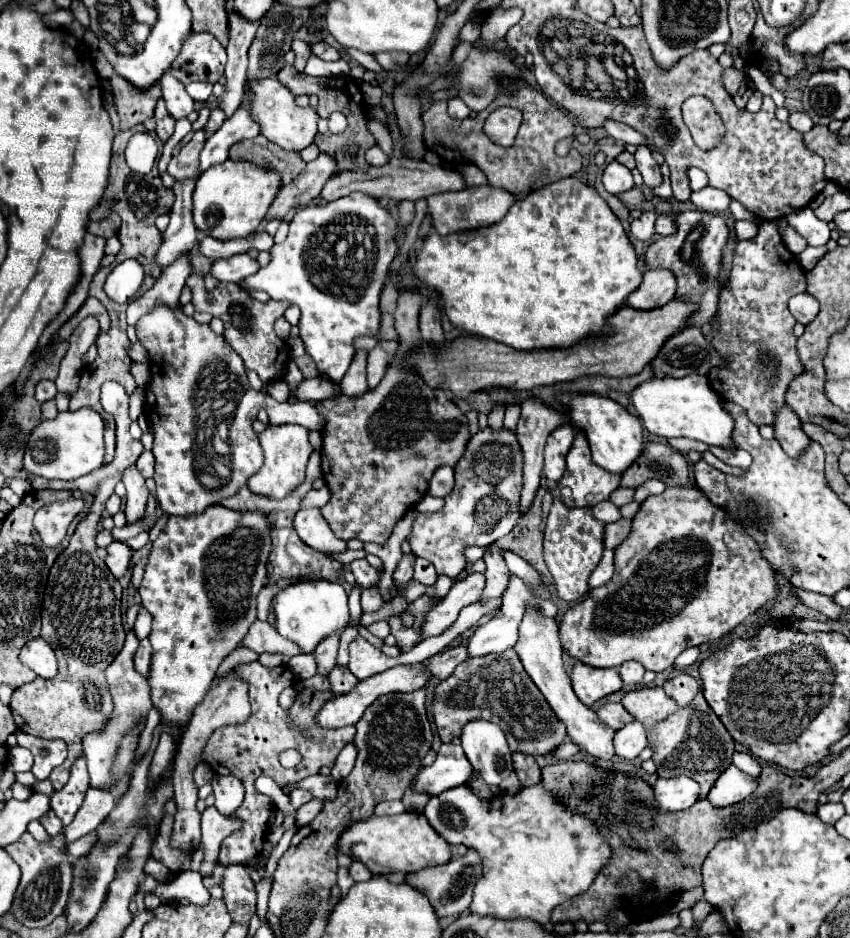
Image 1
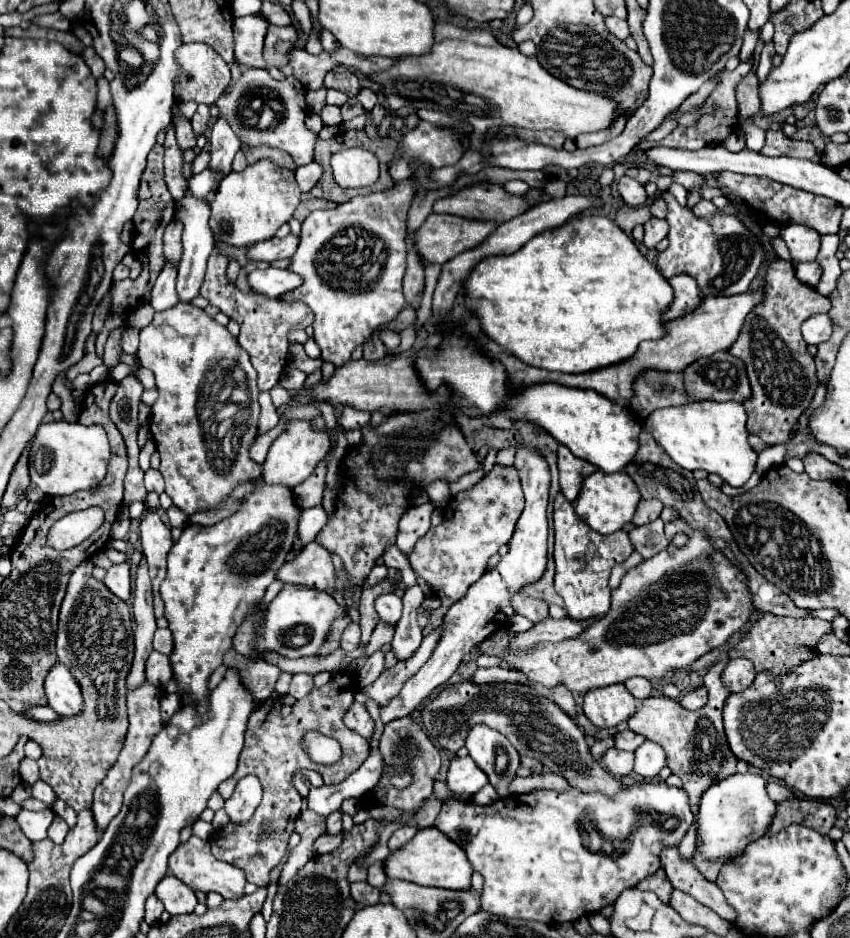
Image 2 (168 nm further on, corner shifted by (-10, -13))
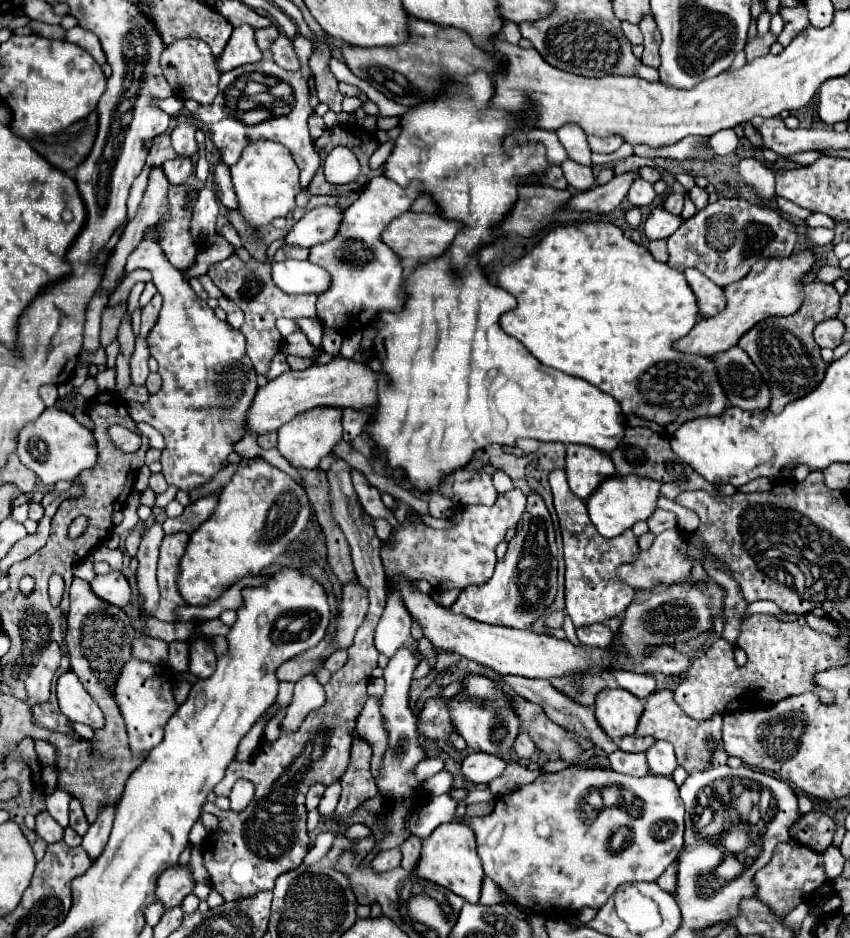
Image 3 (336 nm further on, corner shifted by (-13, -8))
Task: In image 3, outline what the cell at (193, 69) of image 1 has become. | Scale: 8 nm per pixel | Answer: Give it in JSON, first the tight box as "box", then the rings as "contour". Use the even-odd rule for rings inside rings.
{"box":[161,39,221,105],"contour":[[[179,39],[171,43],[161,55],[161,67],[163,67],[163,75],[169,81],[169,85],[183,99],[195,99],[201,105],[209,105],[219,93],[221,71],[217,65],[217,57],[211,53],[209,45],[201,39]]]}

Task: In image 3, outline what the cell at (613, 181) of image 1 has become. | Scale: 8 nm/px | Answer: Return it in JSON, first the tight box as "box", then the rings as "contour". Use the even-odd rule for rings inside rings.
{"box":[627,177,655,207],"contour":[[[635,177],[629,193],[627,193],[627,199],[631,201],[631,205],[635,207],[643,207],[643,205],[649,205],[653,199],[655,199],[655,191],[653,191],[653,185],[641,177]]]}

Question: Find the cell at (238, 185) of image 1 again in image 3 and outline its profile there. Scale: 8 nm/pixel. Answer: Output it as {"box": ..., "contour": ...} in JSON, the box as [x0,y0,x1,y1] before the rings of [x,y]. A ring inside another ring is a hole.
{"box":[231,141,301,229],"contour":[[[257,141],[245,149],[239,163],[231,167],[231,179],[235,185],[235,195],[239,209],[237,213],[245,219],[247,225],[261,229],[277,217],[285,217],[295,209],[295,195],[301,189],[299,169],[291,153],[273,141]]]}

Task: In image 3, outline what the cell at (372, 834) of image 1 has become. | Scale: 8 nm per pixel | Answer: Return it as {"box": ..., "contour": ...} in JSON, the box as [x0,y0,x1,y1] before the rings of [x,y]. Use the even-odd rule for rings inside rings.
{"box":[413,821,483,903],"contour":[[[457,821],[443,823],[437,827],[427,839],[423,839],[421,857],[413,869],[417,877],[423,877],[427,881],[433,881],[445,889],[451,889],[455,895],[461,895],[469,903],[479,901],[481,893],[481,881],[483,881],[483,867],[475,851],[475,835],[467,825],[461,825]]]}

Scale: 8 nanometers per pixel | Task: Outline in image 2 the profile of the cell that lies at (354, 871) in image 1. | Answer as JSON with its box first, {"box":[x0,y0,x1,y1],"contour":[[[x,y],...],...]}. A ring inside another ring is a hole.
{"box":[368,860,386,888],"contour":[[[384,860],[374,862],[368,868],[368,884],[372,884],[374,888],[382,888],[386,882],[386,872],[384,872]]]}

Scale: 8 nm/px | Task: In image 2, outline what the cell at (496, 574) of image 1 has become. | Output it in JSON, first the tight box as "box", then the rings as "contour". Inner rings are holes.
{"box":[512,592,550,622],"contour":[[[520,592],[520,594],[516,594],[516,596],[512,598],[512,606],[514,606],[514,610],[516,610],[518,614],[526,616],[526,618],[532,620],[532,622],[542,622],[544,618],[550,616],[546,602],[540,602],[540,600],[536,600],[536,598],[528,598],[524,592]]]}

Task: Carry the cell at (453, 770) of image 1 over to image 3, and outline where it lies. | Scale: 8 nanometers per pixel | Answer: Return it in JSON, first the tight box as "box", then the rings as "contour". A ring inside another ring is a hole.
{"box":[461,753,507,783],"contour":[[[471,753],[461,761],[461,775],[473,783],[491,783],[505,769],[507,761],[487,753]]]}

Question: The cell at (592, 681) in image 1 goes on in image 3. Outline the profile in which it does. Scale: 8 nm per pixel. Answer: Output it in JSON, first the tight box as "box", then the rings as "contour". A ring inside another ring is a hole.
{"box":[595,687,643,739],"contour":[[[621,687],[603,689],[595,699],[597,723],[611,739],[635,733],[641,713],[643,713],[643,701]]]}

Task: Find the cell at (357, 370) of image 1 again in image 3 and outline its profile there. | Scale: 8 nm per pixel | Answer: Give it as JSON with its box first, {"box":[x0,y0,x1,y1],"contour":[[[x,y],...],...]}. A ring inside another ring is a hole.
{"box":[343,409,369,441],"contour":[[[343,409],[343,439],[353,441],[365,429],[365,423],[369,423],[367,411]]]}

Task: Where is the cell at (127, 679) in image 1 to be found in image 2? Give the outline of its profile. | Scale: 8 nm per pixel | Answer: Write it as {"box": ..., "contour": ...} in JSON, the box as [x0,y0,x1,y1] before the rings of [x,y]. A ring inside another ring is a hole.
{"box":[128,558,156,688],"contour":[[[142,558],[138,564],[132,612],[134,612],[134,620],[136,620],[136,632],[134,632],[136,656],[132,662],[132,670],[128,674],[128,686],[136,688],[146,678],[144,662],[146,662],[148,654],[152,652],[152,638],[156,632],[156,618],[154,618],[154,608],[152,608],[152,584],[150,584],[150,576],[148,576],[146,558]]]}

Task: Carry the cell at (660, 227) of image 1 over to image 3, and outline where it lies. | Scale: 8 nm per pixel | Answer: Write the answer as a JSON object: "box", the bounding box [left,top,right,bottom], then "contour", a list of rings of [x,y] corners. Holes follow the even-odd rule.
{"box":[649,239,667,261],"contour":[[[659,239],[659,241],[651,241],[649,243],[649,251],[657,261],[665,261],[667,259],[667,241]]]}

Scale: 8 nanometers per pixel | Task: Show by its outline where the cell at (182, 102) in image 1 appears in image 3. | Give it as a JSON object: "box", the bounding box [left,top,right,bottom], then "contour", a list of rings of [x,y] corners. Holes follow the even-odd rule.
{"box":[171,121,197,155],"contour":[[[181,121],[173,131],[171,131],[171,141],[173,149],[177,155],[197,155],[197,141],[195,141],[195,131],[197,125],[193,121]]]}

